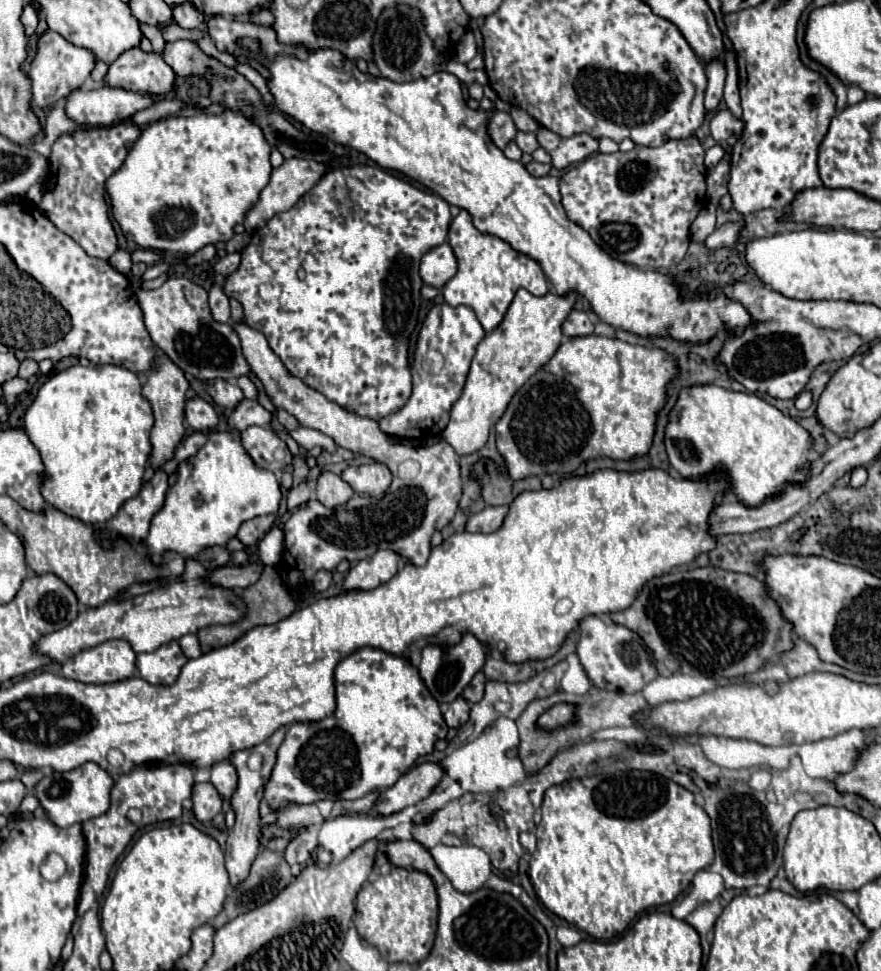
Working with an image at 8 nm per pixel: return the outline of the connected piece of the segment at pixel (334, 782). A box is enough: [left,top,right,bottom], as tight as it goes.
[265,648,447,812]

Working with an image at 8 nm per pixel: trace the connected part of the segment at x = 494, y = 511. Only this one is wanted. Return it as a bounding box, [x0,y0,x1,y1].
[467,506,509,532]

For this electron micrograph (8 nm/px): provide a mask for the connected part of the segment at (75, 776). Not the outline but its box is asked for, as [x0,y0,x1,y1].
[35,762,113,828]

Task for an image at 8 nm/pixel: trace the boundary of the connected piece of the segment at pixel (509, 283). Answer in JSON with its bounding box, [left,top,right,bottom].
[441,210,549,332]

